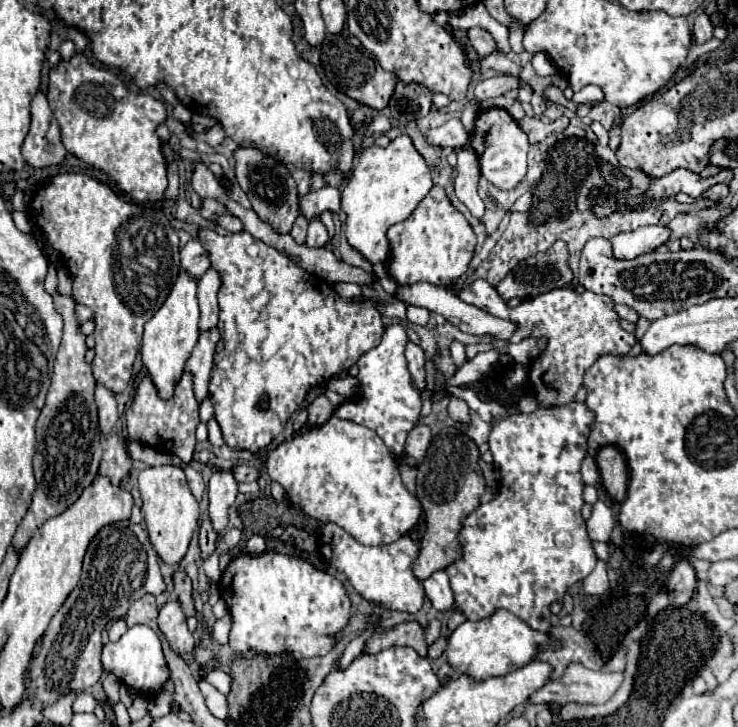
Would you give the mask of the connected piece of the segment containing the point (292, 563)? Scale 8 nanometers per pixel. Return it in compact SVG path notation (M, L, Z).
M261 553L253 557L239 555L223 573L219 581L219 593L233 617L229 645L239 653L291 653L295 661L313 655L325 655L335 645L333 635L349 621L349 599L345 595L345 587L333 575L315 569L311 563L281 553Z

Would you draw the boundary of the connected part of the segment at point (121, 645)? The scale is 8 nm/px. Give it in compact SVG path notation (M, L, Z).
M135 625L127 629L127 633L119 641L107 643L103 647L103 667L137 693L155 693L169 681L169 667L161 651L161 641L157 633L147 625Z

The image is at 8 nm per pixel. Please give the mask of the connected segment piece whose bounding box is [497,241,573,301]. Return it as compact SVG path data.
M557 241L549 251L545 253L535 253L533 257L521 261L515 269L511 269L503 279L501 283L497 285L497 293L501 295L501 299L509 301L513 297L519 297L519 299L533 299L541 293L547 293L551 289L559 289L559 287L565 287L571 279L573 279L573 273L567 265L567 245L563 241Z

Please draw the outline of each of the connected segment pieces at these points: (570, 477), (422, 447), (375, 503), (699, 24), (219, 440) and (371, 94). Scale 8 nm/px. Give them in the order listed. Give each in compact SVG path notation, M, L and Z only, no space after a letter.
M569 403L569 405L559 405L559 407L545 407L545 409L537 409L529 415L525 413L515 413L515 415L507 415L505 419L501 419L499 423L493 425L491 429L491 435L489 435L489 449L493 453L493 459L495 459L495 465L499 465L499 471L501 471L501 493L497 495L497 499L493 499L491 503L485 503L485 505L479 505L465 521L463 521L463 529L459 533L459 541L461 541L461 547L463 547L463 557L459 561L455 561L453 565L449 565L445 571L451 579L451 589L453 589L453 595L455 595L455 603L461 607L461 611L467 615L469 621L479 621L483 617L487 617L489 613L497 611L497 609L507 609L511 611L513 615L521 617L525 623L529 623L533 629L539 629L539 631L549 631L551 629L551 611L549 611L549 605L555 601L555 599L563 599L565 591L577 583L577 581L583 581L595 567L597 563L597 555L591 547L591 541L589 541L589 535L585 533L585 521L581 517L581 507L583 507L583 499L581 499L581 493L583 493L583 481L581 481L581 473L579 473L579 467L581 467L581 461L585 459L587 455L587 435L589 435L589 421L593 421L593 413L589 413L589 407L585 403Z
M415 425L407 437L407 463L417 465L431 441L431 429L427 425Z
M335 415L321 427L305 429L293 439L283 441L279 449L273 449L271 459L267 459L267 473L273 481L283 485L287 499L295 507L303 509L309 517L317 521L323 523L331 521L339 525L361 545L393 543L397 541L397 537L405 535L419 521L421 515L419 501L411 497L405 485L401 483L399 469L393 463L393 457L389 449L383 445L383 441L379 439L379 435L365 425L343 421Z
M705 13L697 15L695 25L693 25L693 33L695 33L697 43L705 43L705 41L709 41L713 37L713 25L711 25L711 21L709 21L709 17Z
M211 419L211 421L207 423L207 429L209 429L209 443L215 445L215 447L221 447L221 445L223 445L223 435L221 435L221 429L219 429L217 421Z
M327 35L323 45L321 45L321 67L327 75L327 79L337 87L337 91L345 93L347 97L355 99L361 105L369 105L377 111L381 111L383 107L387 107L397 77L385 69L381 69L381 65L377 63L377 59L357 41L357 37L353 35Z

